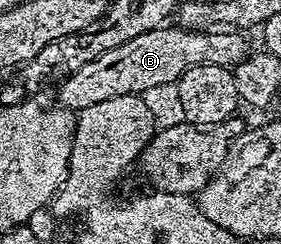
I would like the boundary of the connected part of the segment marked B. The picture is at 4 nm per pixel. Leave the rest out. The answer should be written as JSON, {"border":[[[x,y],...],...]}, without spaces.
{"border":[[[165,24],[159,30],[142,32],[142,36],[134,36],[134,40],[126,40],[126,44],[118,44],[118,48],[110,48],[110,52],[102,52],[102,56],[90,60],[90,64],[82,64],[82,68],[71,71],[63,79],[63,101],[79,112],[102,100],[114,100],[127,94],[143,95],[144,90],[156,90],[159,86],[171,87],[195,66],[235,67],[247,53],[241,33],[203,34],[200,30],[173,26]]]}

